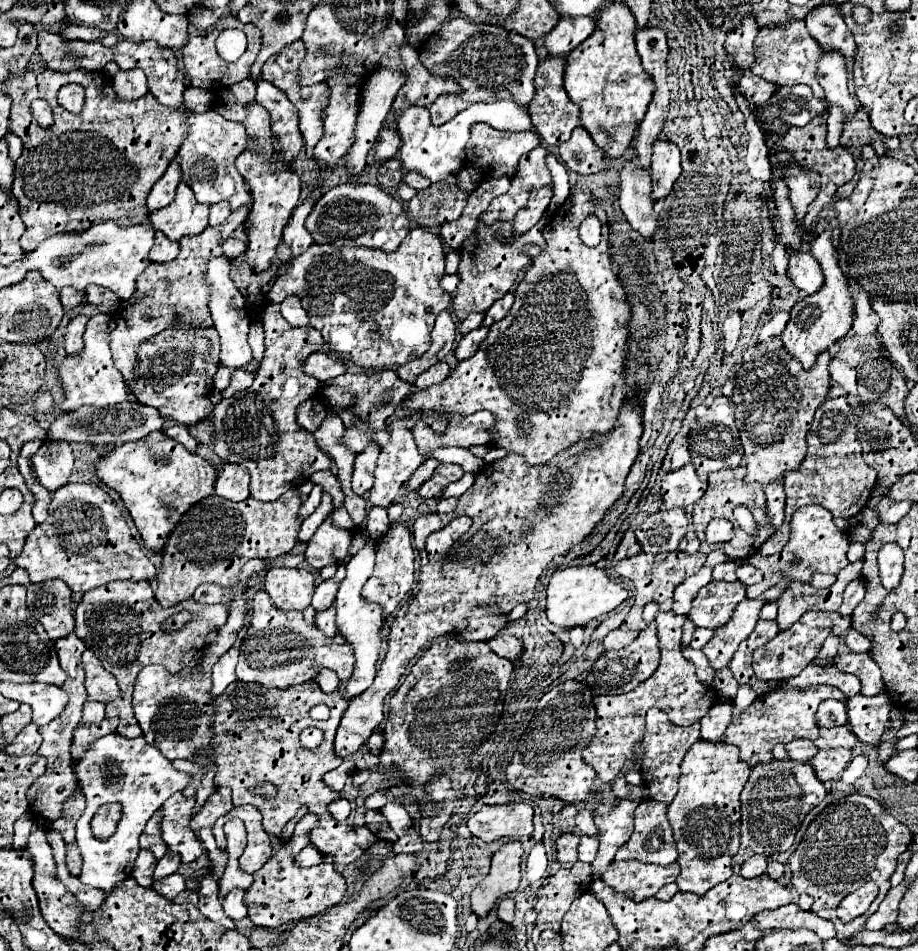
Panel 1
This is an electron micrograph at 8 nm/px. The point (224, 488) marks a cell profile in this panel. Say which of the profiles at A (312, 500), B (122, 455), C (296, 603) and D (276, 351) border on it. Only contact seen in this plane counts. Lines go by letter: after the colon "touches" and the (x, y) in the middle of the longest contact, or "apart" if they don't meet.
A: apart
B: touches (216, 479)
C: apart
D: touches (246, 469)

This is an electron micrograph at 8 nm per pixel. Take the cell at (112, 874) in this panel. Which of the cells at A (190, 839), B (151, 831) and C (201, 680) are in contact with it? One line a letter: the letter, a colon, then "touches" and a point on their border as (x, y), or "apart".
A: touches (168, 797)
B: touches (144, 827)
C: touches (156, 748)

